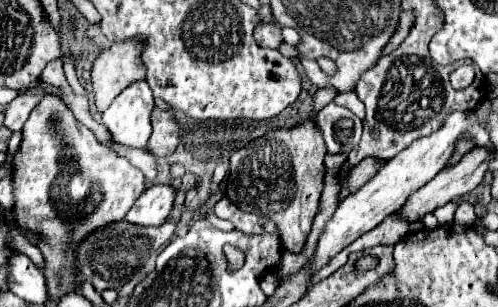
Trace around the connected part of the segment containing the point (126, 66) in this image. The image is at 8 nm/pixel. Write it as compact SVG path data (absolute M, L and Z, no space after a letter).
M122 40L118 44L112 44L110 48L106 48L96 60L94 60L94 68L92 68L92 86L96 92L96 106L100 112L104 112L110 102L132 82L136 80L144 80L146 76L146 66L142 64L142 44L138 44L138 40Z

